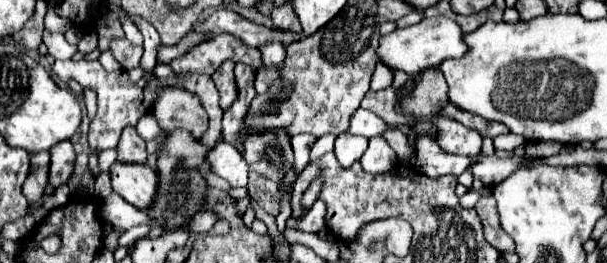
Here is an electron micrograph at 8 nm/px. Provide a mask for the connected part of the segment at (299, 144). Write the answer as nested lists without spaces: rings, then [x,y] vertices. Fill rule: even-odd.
[[[295,135],[291,139],[293,151],[295,151],[295,165],[299,169],[305,167],[305,163],[309,161],[309,149],[313,143],[315,143],[315,137],[311,137],[311,135]]]

